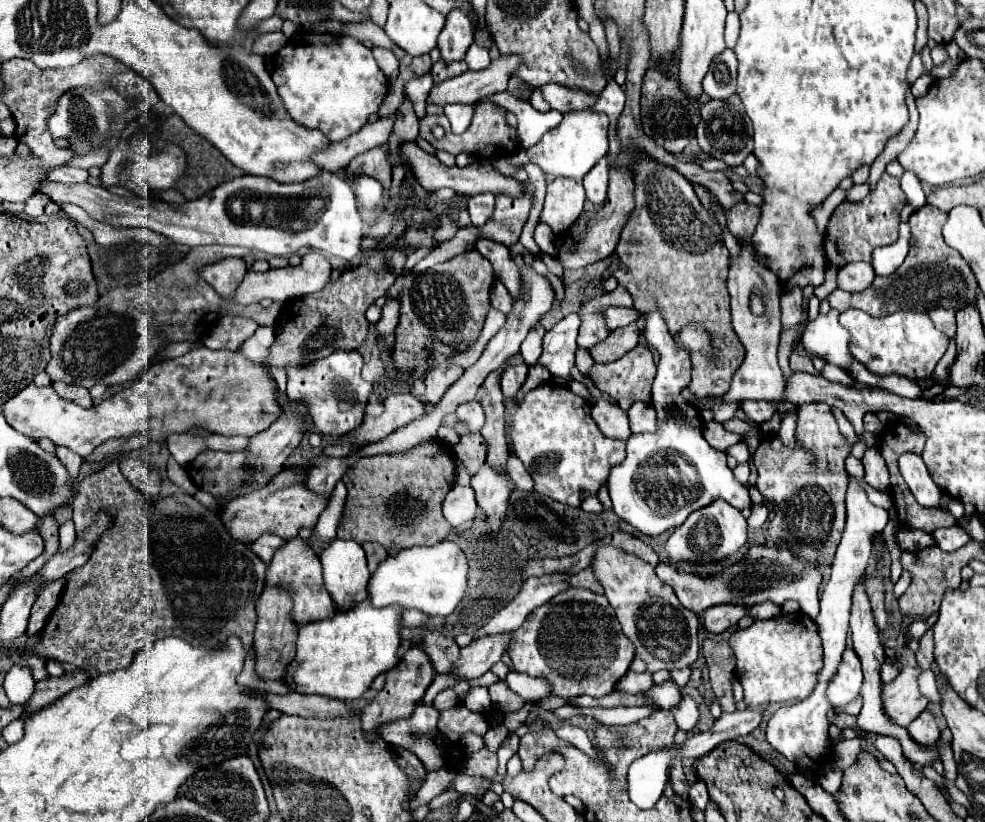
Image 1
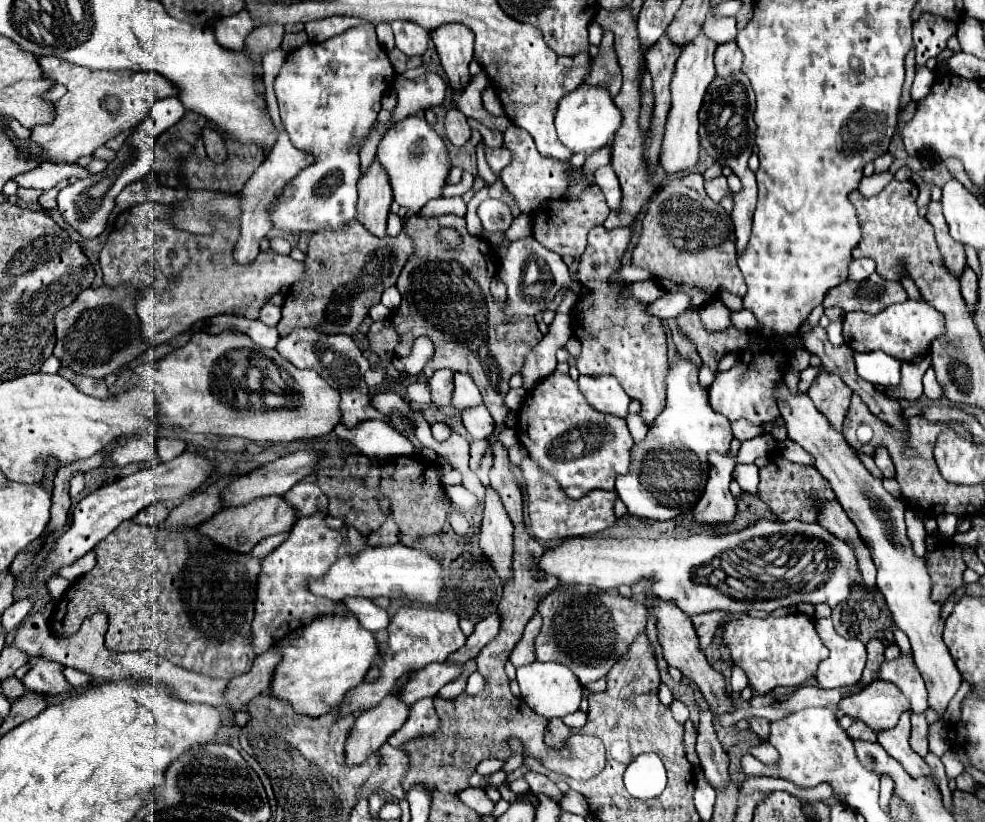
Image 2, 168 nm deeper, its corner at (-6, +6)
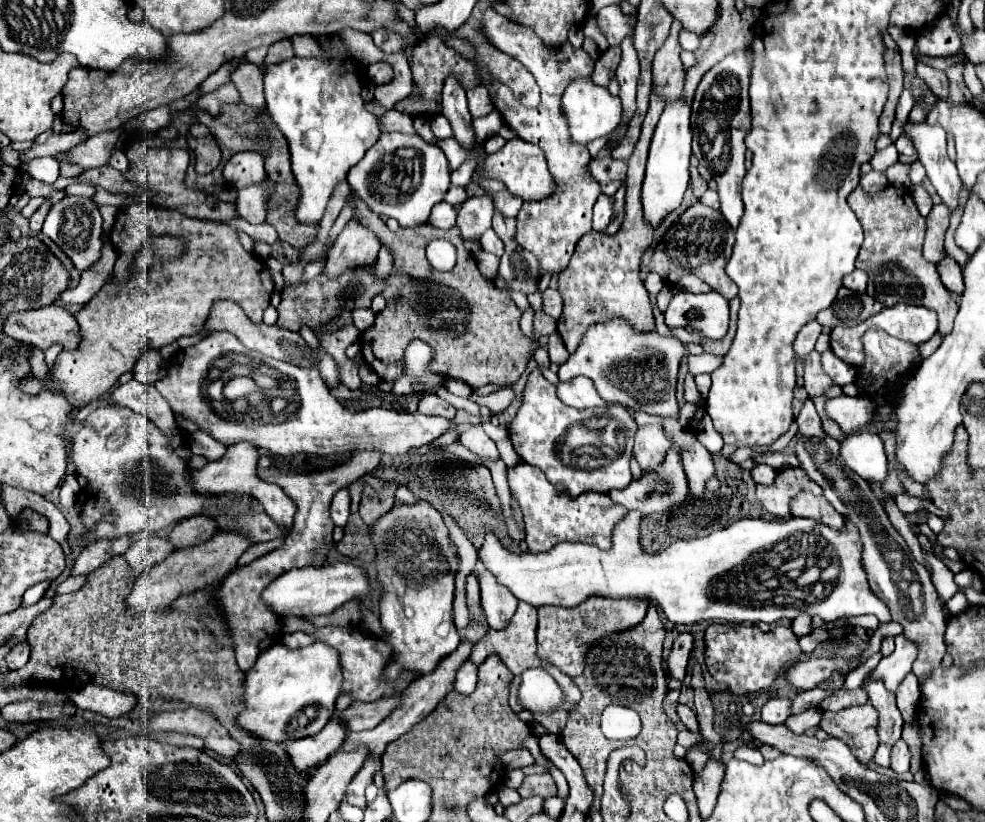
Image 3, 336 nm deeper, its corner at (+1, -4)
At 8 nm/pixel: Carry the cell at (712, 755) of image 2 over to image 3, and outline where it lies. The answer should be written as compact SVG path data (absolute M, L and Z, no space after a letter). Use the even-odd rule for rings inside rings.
M678 704L678 716L680 716L680 720L684 722L684 726L690 730L690 732L700 732L700 726L698 726L698 720L696 720L696 714L688 708L688 706L682 706L682 704Z

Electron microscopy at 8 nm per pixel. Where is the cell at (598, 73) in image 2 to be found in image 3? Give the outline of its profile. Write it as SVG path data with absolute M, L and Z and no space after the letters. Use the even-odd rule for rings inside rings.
M618 46L608 48L606 52L602 52L600 58L596 60L592 82L596 82L598 86L604 86L606 88L610 84L610 80L614 78L614 72L618 68L618 62L620 62L620 48Z

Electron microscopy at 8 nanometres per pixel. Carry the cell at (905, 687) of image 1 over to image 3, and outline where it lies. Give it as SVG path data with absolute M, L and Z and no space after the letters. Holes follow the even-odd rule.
M866 702L864 706L850 706L840 712L824 712L822 730L848 742L850 750L860 758L860 762L868 762L878 748L878 710Z

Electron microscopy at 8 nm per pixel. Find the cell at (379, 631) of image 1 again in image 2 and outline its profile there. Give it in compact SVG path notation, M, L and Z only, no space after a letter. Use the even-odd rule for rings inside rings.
M349 614L347 618L323 616L319 620L313 620L311 624L305 626L303 638L297 638L297 640L285 640L283 638L275 646L275 648L279 648L281 660L279 660L279 664L275 666L275 672L273 672L273 680L271 680L271 688L269 688L271 696L291 704L293 710L301 716L313 716L313 718L325 716L333 706L339 706L339 702L343 700L343 696L349 688L363 682L363 676L367 674L369 666L375 660L379 660L381 650L375 644L377 644L375 634L365 630L353 614Z

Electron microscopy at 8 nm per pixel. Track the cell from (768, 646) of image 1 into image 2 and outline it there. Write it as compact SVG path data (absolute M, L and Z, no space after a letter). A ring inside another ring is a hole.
M799 612L783 618L751 618L739 614L727 620L721 630L733 664L747 674L749 684L759 694L767 694L777 686L803 686L815 676L817 664L829 654L815 632L815 620Z

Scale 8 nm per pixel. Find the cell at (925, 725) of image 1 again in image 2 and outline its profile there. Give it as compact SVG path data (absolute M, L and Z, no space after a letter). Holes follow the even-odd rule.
M911 714L911 736L909 736L909 742L911 742L911 748L923 758L927 752L929 752L929 746L927 746L927 720L923 714L915 716Z

